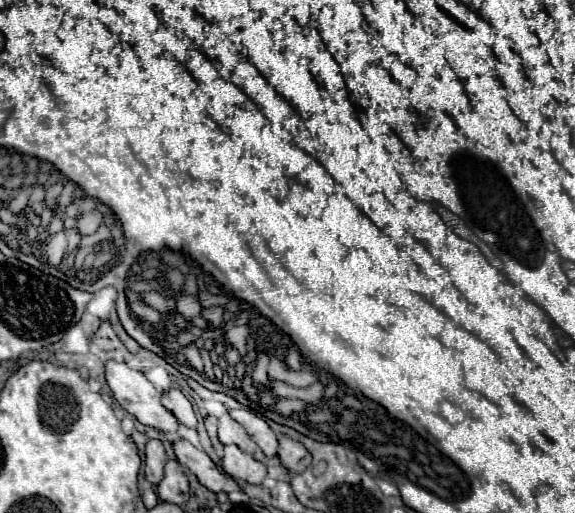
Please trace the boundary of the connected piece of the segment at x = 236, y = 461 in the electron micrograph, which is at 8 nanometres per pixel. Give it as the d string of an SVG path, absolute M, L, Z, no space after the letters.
M227 445L223 455L223 469L233 479L243 479L247 483L261 483L267 475L267 465L253 459L253 455L241 451L237 445Z

